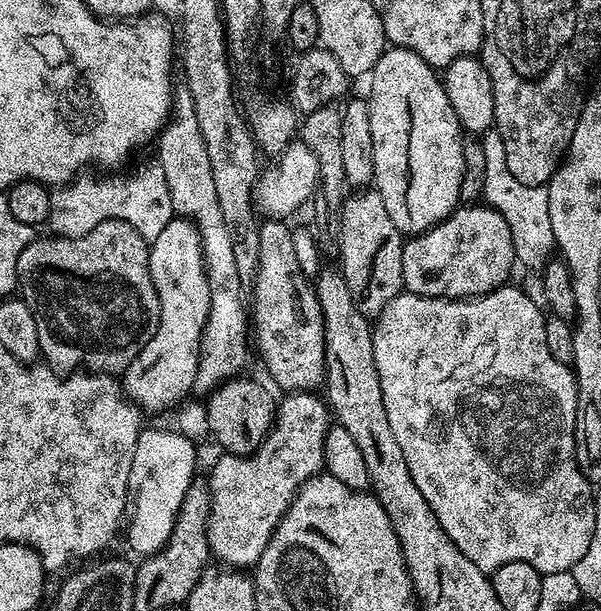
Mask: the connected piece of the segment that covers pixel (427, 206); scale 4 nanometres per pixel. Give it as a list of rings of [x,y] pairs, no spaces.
[[[390,46],[382,55],[380,60],[376,60],[374,69],[368,75],[370,81],[370,94],[368,93],[368,105],[370,107],[370,119],[372,120],[372,156],[374,157],[374,180],[373,189],[380,192],[380,200],[384,200],[384,209],[388,211],[388,217],[392,224],[403,236],[413,236],[422,234],[426,230],[431,230],[438,222],[443,222],[451,212],[457,210],[460,205],[460,184],[464,180],[464,131],[456,120],[456,112],[452,112],[452,104],[448,104],[446,88],[441,77],[436,75],[435,67],[429,66],[416,52],[405,50],[399,46]]]

